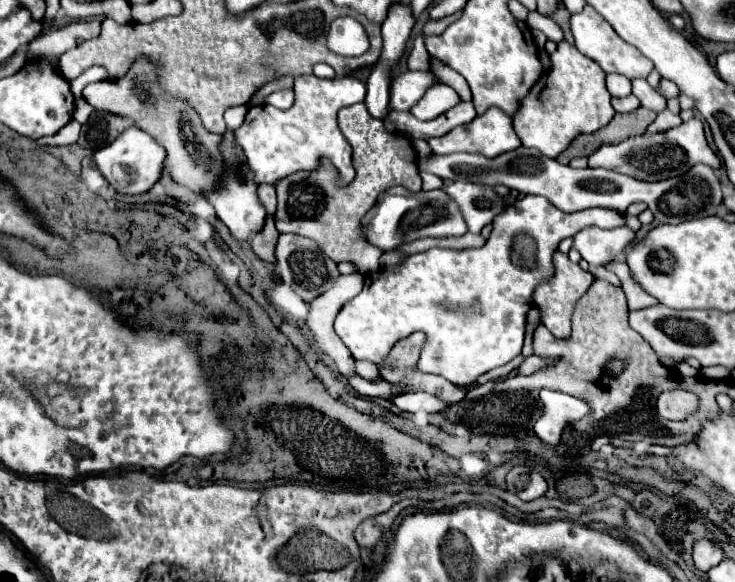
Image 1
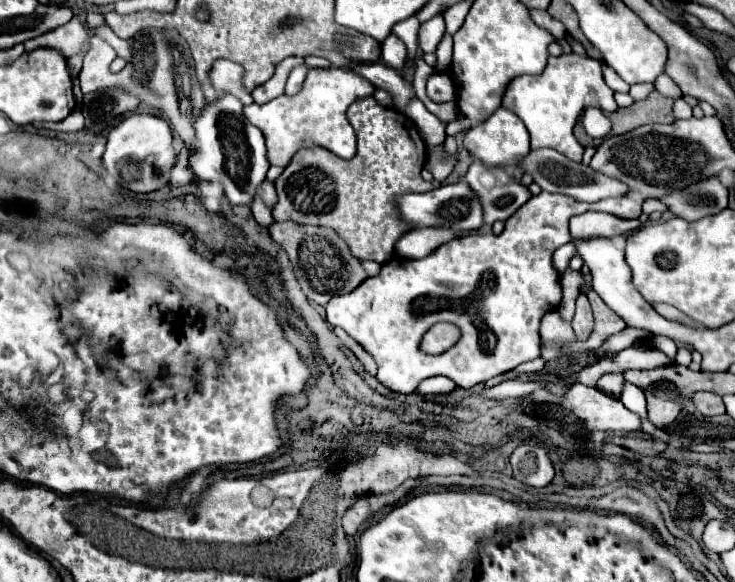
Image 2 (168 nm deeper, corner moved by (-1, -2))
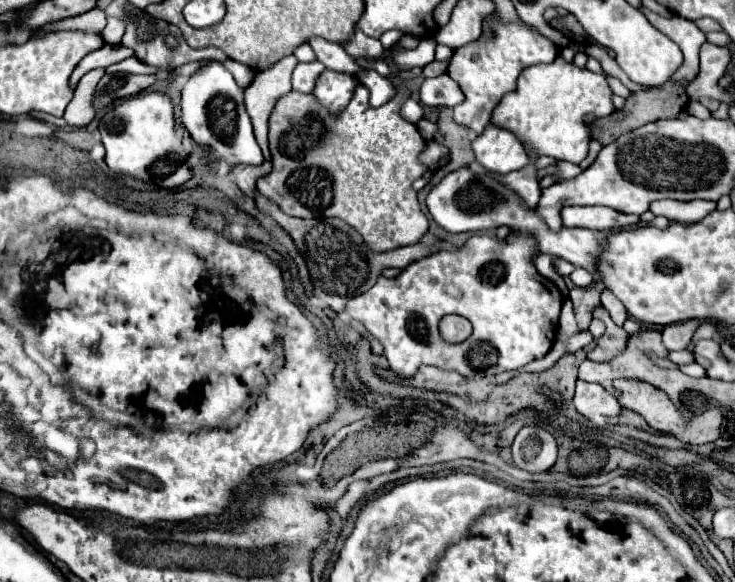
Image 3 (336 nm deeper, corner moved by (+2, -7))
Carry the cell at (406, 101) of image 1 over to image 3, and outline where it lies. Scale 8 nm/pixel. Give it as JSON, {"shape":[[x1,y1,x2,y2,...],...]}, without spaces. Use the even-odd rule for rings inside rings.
{"shape":[[312,36,308,40,308,44,314,48,316,52,316,58,330,70,336,70,336,72,344,72,344,74,356,74,360,70,360,66,344,52,344,48,340,44,334,44,334,42,328,42,320,36]]}

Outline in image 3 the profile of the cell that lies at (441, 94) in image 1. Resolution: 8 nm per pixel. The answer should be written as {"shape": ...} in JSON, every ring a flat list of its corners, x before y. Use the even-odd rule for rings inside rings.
{"shape":[[448,74,428,78,420,88,420,102,424,106,456,106,462,98,460,86]]}

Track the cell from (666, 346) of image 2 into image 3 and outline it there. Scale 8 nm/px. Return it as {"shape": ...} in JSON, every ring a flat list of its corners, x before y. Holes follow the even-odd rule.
{"shape":[[688,320,688,322,680,322,680,324,672,324,672,326,666,326,662,330,662,340,664,340,664,346,668,350,684,350,690,340,692,340,692,334,694,330,700,326,700,320]]}

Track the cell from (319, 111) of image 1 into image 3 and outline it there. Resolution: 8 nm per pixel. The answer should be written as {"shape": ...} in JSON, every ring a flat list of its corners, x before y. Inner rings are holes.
{"shape":[[326,70,314,88,314,96,318,98,320,104,324,104,330,112,342,110,350,98,354,88,358,86,358,80,352,74,338,74,332,70]]}

